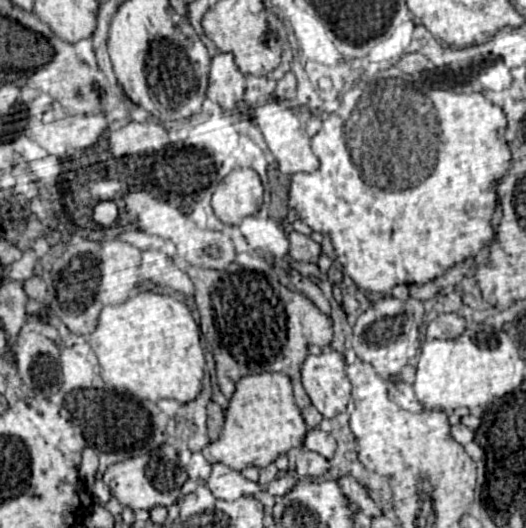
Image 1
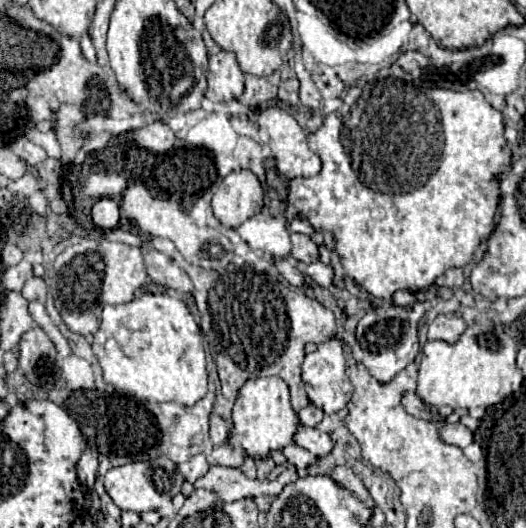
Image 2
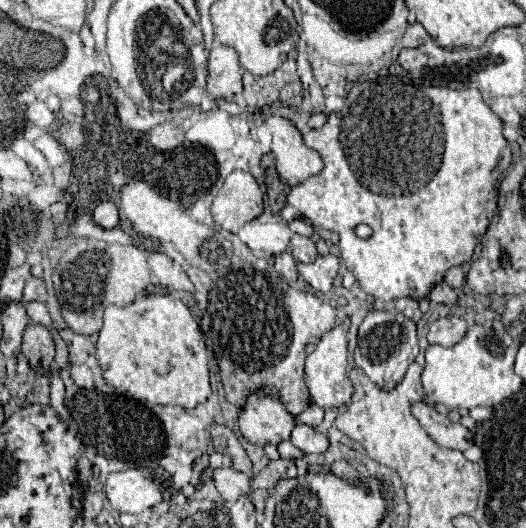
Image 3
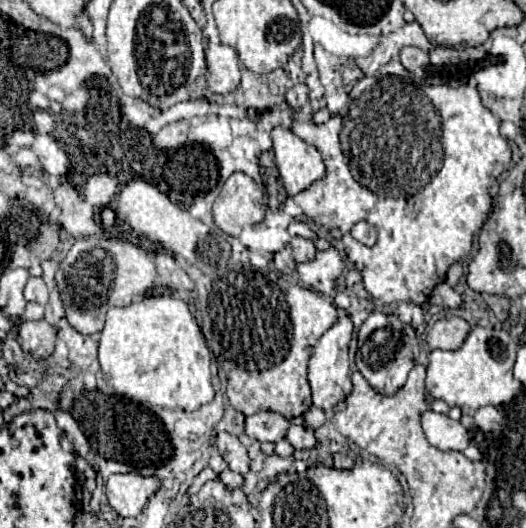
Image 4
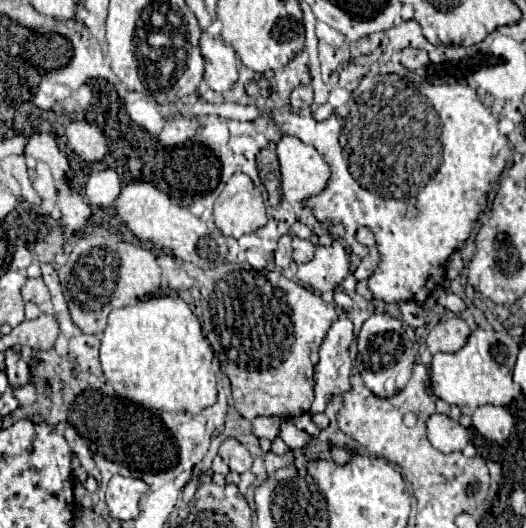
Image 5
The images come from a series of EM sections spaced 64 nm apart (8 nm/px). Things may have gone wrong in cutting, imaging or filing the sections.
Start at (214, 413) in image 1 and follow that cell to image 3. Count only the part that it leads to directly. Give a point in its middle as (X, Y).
(225, 440)

